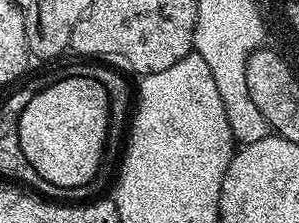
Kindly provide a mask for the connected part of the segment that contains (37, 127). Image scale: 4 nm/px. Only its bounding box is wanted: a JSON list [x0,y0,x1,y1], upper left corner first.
[20,76,110,188]

